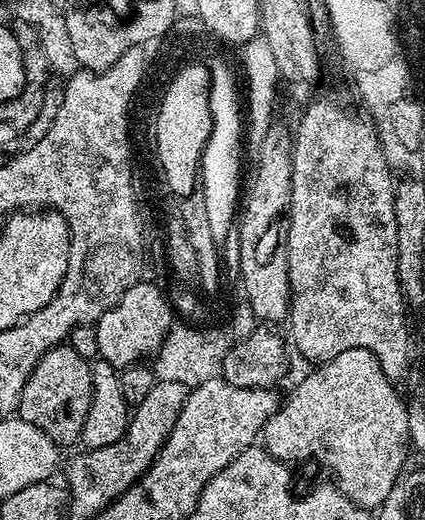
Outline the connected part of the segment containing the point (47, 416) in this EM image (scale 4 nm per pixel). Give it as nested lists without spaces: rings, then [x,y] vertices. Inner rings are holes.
[[[60,345],[46,351],[41,361],[37,361],[29,381],[25,381],[25,389],[19,394],[17,415],[29,421],[29,425],[37,425],[37,429],[41,429],[54,443],[78,444],[92,397],[90,362],[81,358],[70,345]]]

